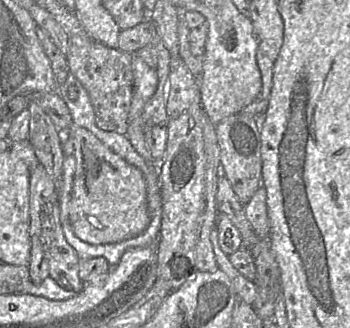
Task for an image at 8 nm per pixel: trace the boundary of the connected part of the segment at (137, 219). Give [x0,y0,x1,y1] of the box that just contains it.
[28,90,152,245]

